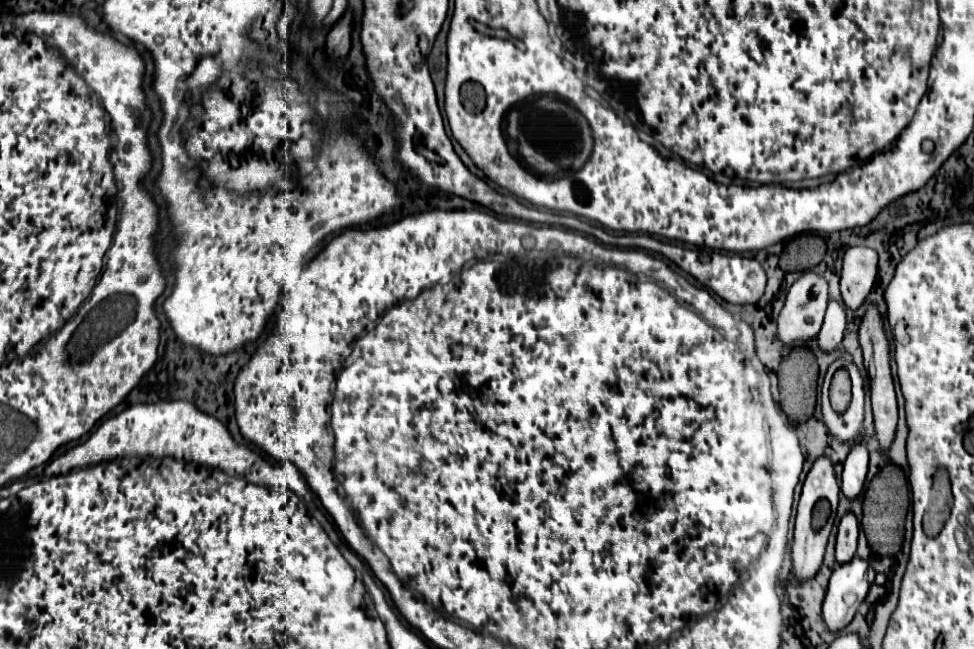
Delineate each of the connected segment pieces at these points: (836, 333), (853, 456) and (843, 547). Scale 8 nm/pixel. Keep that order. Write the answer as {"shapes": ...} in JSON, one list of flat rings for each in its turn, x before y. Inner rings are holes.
{"shapes":[[[830,300,828,302,828,310,826,310,826,318,822,324,822,330,818,334,818,344,822,350,832,352,834,348,840,346,842,336,844,336,844,328,846,328,848,320,846,320,846,310,844,304]],[[862,438,852,446,852,450,844,462,842,492,848,498,856,498,862,492,866,472,868,472,868,442]],[[846,512,838,526,838,540,836,540,836,560,840,564,848,562,856,554,856,540,858,540,858,520,852,512]]]}

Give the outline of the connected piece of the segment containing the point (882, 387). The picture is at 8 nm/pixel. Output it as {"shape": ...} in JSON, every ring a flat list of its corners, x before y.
{"shape":[[868,304,862,324,860,324,860,346,864,350,864,366,868,370,870,378,870,392,872,392,872,408,874,408,874,426,876,426,876,440,880,442,882,452,888,450,890,442,894,440,896,432,896,422,898,422,898,408,896,408,896,394,894,394,894,382,892,382,892,372,890,372,890,348,888,348,888,338,884,334,884,324,882,324,882,314,874,304]]}

